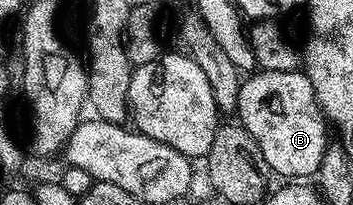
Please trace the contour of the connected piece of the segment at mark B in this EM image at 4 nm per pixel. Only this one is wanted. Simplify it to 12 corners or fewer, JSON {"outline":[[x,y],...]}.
{"outline":[[256,70],[238,122],[276,176],[318,176],[329,124],[302,70]]}

